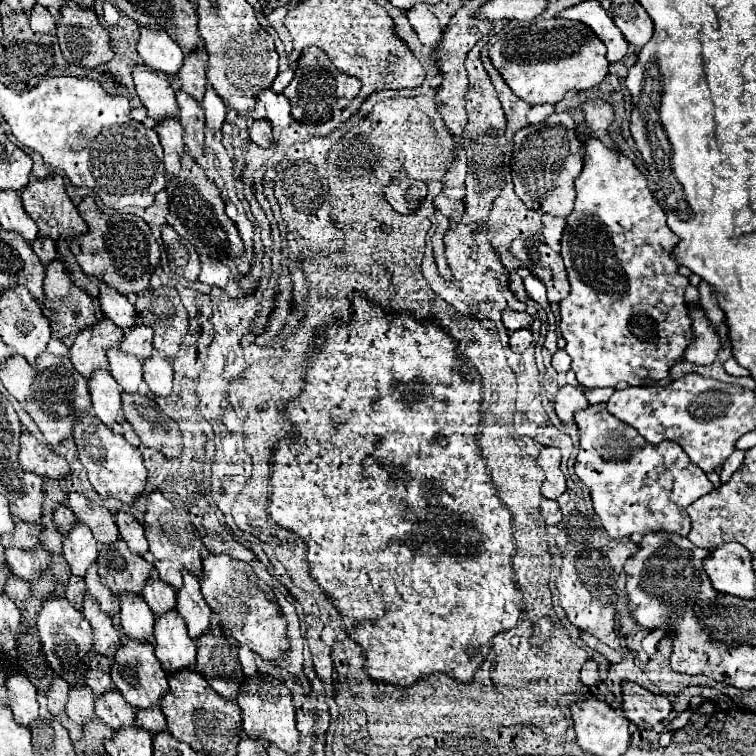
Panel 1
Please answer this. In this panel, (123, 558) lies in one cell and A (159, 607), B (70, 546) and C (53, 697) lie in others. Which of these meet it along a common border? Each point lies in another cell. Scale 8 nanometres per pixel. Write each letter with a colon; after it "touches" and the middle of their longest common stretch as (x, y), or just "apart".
A: touches (146, 584)
B: touches (98, 552)
C: apart

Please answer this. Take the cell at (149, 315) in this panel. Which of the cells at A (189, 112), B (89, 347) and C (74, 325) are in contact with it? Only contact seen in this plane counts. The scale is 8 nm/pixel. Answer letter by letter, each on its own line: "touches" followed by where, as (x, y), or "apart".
A: apart
B: apart
C: apart

